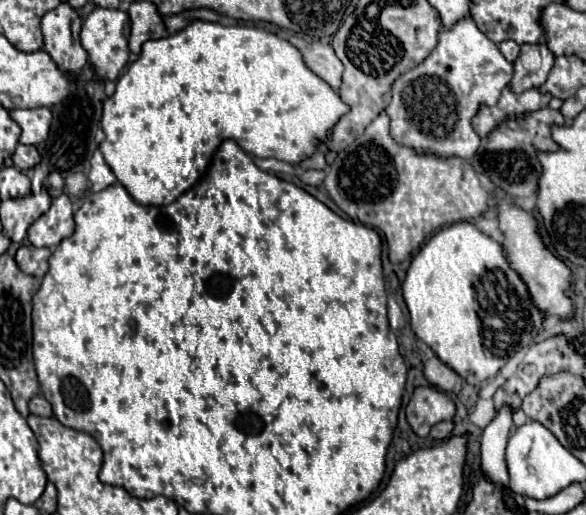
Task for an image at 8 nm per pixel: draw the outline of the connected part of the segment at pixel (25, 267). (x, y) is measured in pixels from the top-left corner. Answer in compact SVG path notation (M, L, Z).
M22 245L16 253L16 263L24 273L42 279L48 271L48 257L50 257L50 249L46 247L38 249L34 245Z

